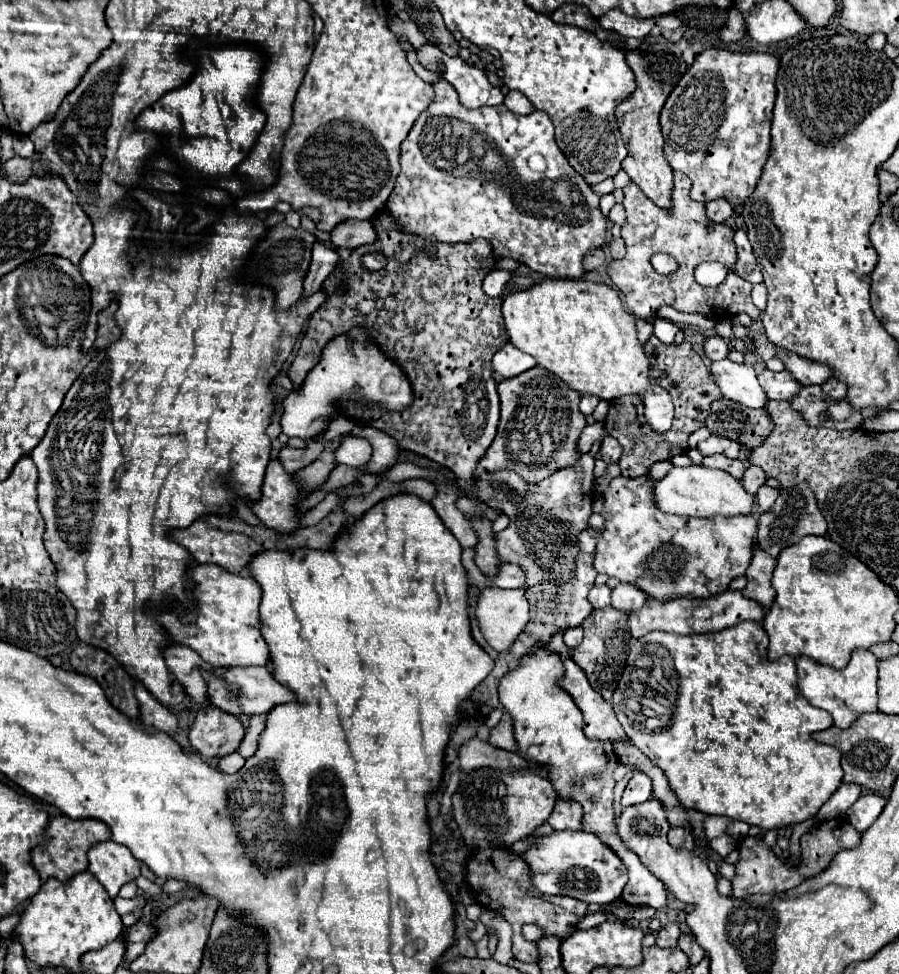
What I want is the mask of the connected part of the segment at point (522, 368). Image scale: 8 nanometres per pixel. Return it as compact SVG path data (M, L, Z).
M506 342L492 358L494 372L502 374L504 378L518 376L534 366L536 366L536 360L532 356L526 356L526 352L522 352L520 348L514 348L514 344L510 342Z

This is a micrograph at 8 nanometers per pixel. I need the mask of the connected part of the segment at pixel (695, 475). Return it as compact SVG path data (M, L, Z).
M688 466L688 468L672 468L662 480L654 484L656 504L668 514L682 516L748 516L754 508L754 496L742 488L742 482L722 470L712 470L704 466Z

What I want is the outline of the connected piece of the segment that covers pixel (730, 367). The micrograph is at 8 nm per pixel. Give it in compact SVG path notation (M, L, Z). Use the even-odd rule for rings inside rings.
M732 360L710 362L710 374L718 384L724 398L740 402L748 408L764 408L768 396L758 384L756 372L748 364L736 364Z

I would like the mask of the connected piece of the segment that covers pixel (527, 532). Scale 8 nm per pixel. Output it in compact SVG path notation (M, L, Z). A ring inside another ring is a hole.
M584 454L576 462L576 470L558 470L552 476L536 482L536 484L526 484L516 472L510 470L498 470L498 472L486 472L478 476L478 498L480 500L490 500L490 506L502 510L508 518L510 524L506 530L502 530L498 538L498 556L504 562L514 562L520 564L520 568L526 572L526 584L536 586L536 584L546 584L552 582L556 588L562 588L562 582L568 580L570 568L574 568L574 560L578 556L578 532L588 528L588 518L592 514L592 486L594 486L594 456Z

